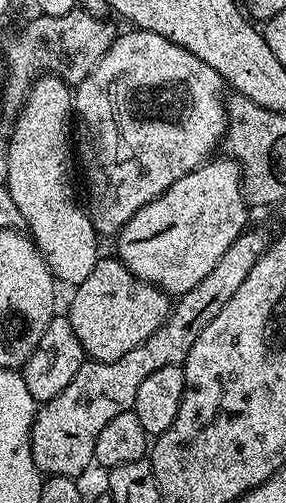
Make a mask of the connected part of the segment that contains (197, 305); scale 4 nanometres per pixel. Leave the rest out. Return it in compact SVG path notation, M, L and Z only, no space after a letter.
M246 228L237 236L235 243L227 247L223 259L211 267L211 275L207 275L207 279L199 279L191 291L176 298L169 318L146 341L139 343L135 351L127 351L123 359L114 361L85 360L79 371L75 371L75 379L71 379L71 383L67 383L55 399L44 402L38 408L29 434L31 459L42 475L80 478L80 473L94 464L95 439L99 439L99 431L103 431L115 415L132 410L135 394L139 392L143 379L147 379L151 371L159 371L159 367L184 366L191 346L195 339L199 339L203 327L207 327L207 323L211 323L211 319L227 307L227 299L239 291L243 279L247 279L251 267L255 267L269 245L270 234L253 228Z

